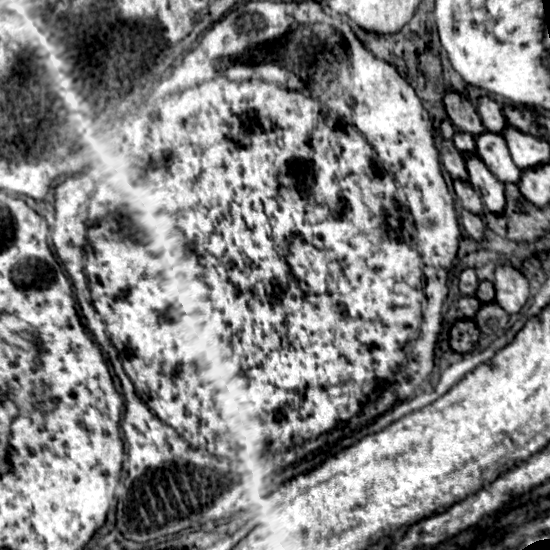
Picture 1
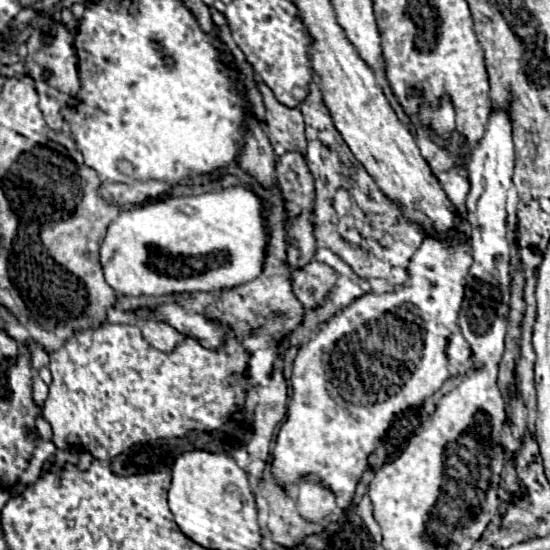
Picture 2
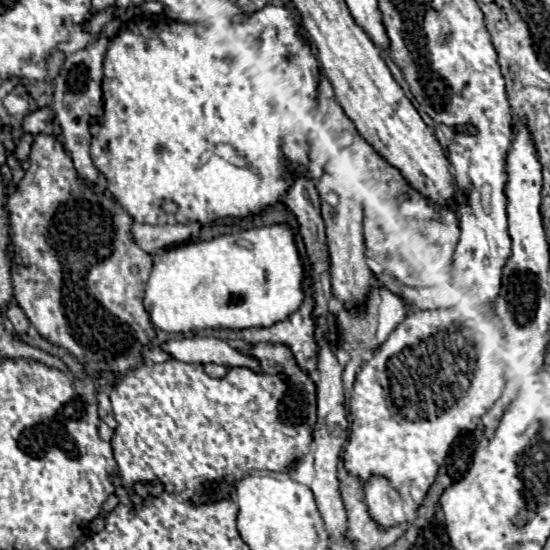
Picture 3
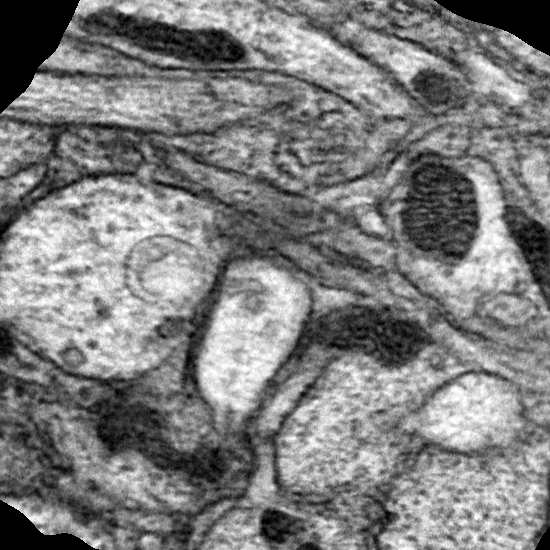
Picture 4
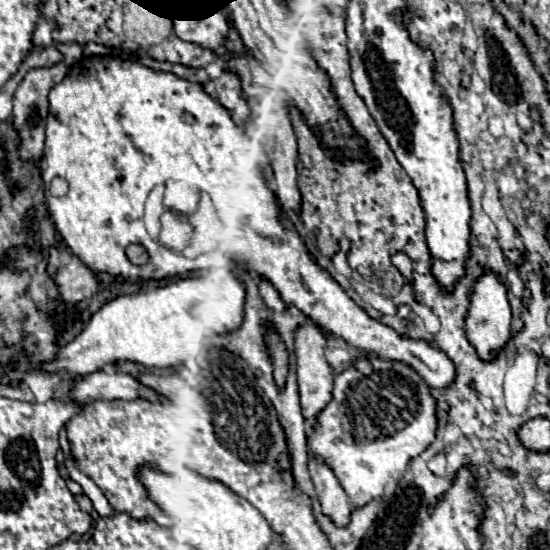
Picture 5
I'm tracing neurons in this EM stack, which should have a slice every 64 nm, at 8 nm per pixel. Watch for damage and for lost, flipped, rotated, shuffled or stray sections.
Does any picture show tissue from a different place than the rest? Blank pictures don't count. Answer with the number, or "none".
1

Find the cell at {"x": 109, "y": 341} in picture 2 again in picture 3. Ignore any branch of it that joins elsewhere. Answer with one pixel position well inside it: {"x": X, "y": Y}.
{"x": 175, "y": 424}

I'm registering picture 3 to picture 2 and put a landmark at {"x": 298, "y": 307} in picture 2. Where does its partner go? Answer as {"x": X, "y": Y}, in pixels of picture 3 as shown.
{"x": 350, "y": 329}

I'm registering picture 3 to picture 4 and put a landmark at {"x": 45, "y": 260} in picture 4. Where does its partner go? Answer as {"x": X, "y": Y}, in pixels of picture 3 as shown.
{"x": 171, "y": 73}

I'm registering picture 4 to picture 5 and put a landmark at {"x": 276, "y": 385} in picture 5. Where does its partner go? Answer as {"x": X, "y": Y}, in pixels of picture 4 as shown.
{"x": 370, "y": 292}

